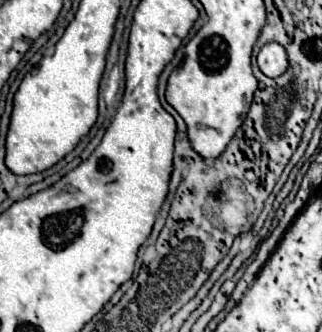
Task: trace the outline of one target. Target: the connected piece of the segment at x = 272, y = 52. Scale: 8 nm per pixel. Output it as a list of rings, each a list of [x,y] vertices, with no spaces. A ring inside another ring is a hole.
[[[267,43],[259,55],[257,65],[267,77],[279,77],[287,69],[287,55],[279,43]]]

